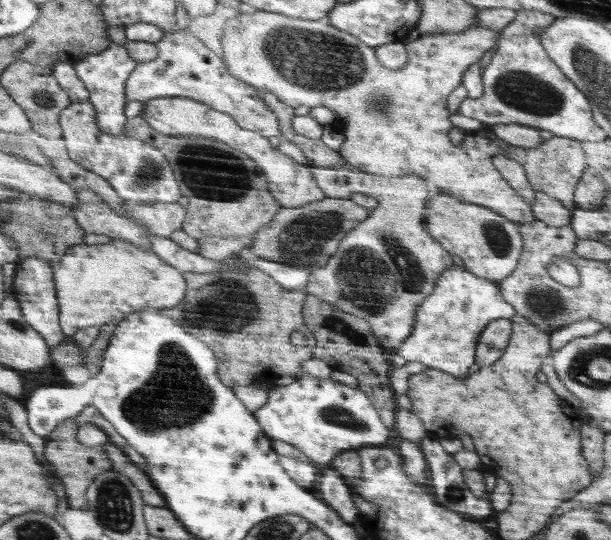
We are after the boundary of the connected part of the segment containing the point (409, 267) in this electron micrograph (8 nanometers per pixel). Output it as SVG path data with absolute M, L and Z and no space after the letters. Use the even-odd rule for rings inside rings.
M340 166L315 167L314 173L327 198L351 198L356 193L362 193L375 198L376 206L371 214L339 243L338 251L332 259L324 267L311 271L304 290L342 311L365 319L380 347L386 349L387 354L397 352L404 339L412 333L416 308L434 291L438 276L448 269L448 266L454 265L453 255L430 232L422 228L430 185L428 181L414 174L386 178L366 172L355 173Z

